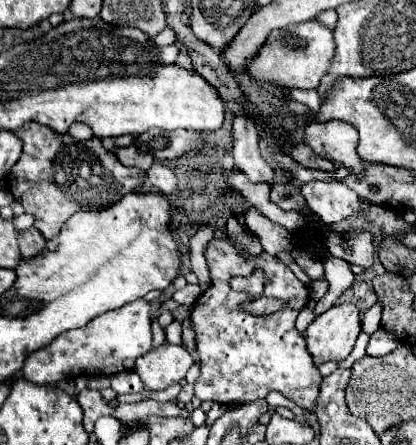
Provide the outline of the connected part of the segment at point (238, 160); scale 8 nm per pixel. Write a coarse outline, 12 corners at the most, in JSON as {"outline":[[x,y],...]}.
{"outline":[[241,112],[233,120],[235,168],[249,180],[273,182],[259,154],[255,124]]}

